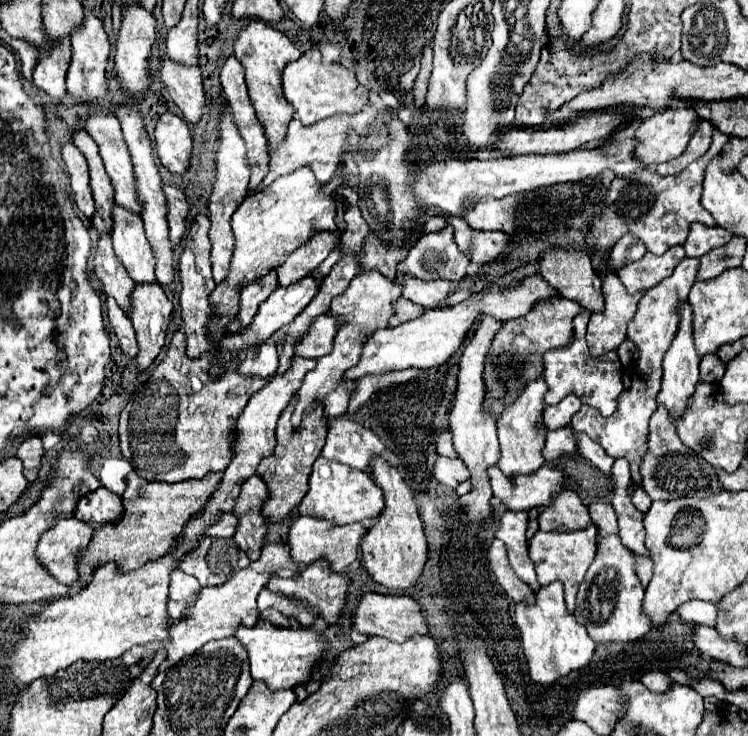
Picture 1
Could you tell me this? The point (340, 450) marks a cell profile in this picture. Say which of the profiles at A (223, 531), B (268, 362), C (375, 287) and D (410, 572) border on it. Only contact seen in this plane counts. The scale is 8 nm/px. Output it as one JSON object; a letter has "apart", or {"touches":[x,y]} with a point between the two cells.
{"A":"apart","B":"apart","C":{"touches":[336,416]},"D":{"touches":[384,459]}}

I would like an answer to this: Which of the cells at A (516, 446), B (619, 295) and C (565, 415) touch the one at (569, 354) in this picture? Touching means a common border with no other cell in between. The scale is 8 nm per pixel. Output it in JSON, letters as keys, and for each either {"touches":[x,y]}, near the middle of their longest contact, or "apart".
{"A":{"touches":[546,390]},"B":{"touches":[587,343]},"C":{"touches":[564,398]}}

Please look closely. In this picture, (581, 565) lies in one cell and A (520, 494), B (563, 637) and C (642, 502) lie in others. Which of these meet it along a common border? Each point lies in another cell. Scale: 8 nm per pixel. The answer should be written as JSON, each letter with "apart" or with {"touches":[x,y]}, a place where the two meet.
{"A":"apart","B":{"touches":[563,594]},"C":"apart"}

